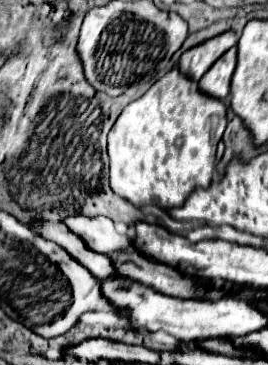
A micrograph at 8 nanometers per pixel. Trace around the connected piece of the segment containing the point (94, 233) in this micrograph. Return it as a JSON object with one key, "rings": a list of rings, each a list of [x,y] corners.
{"rings":[[[70,215],[64,219],[64,223],[70,227],[72,233],[76,233],[88,249],[96,253],[112,253],[112,251],[126,251],[132,249],[132,241],[128,235],[122,235],[116,231],[114,223],[108,217],[96,215]]]}

